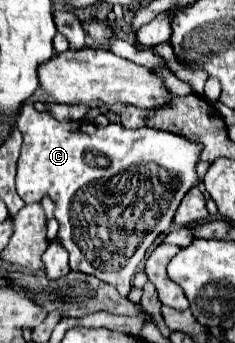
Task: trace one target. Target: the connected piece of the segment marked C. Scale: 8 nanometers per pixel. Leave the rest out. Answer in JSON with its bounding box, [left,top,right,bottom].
[17,104,203,296]

